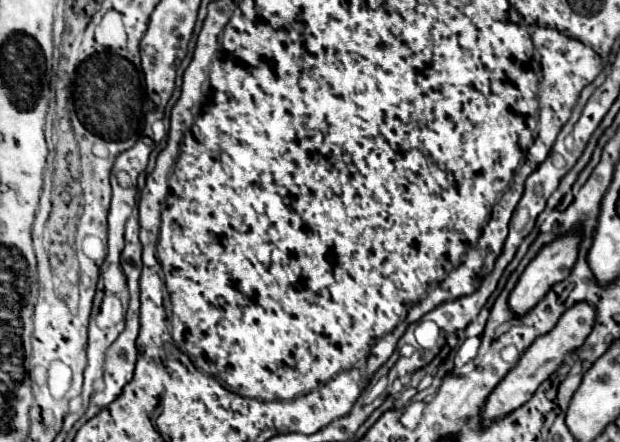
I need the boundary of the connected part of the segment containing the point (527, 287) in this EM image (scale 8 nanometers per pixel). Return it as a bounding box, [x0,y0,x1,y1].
[509,233,579,317]

